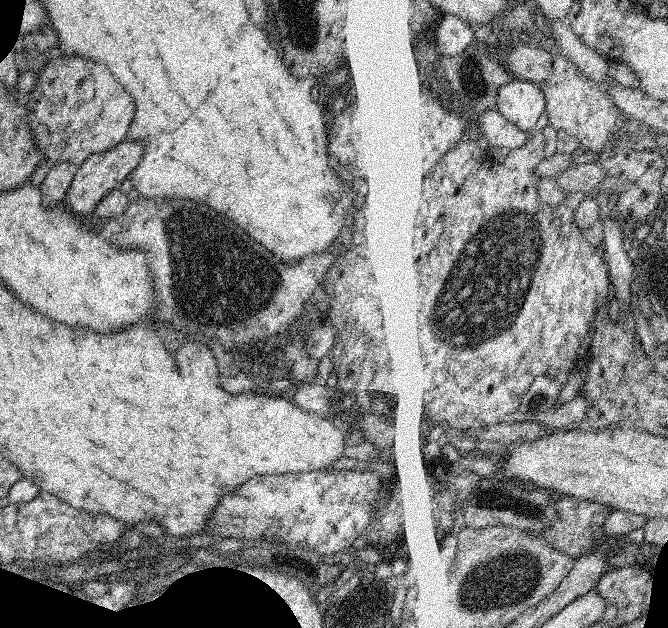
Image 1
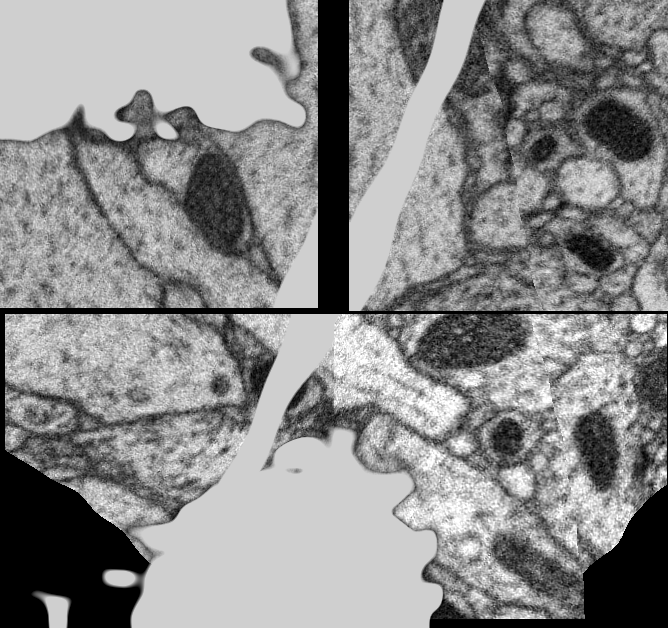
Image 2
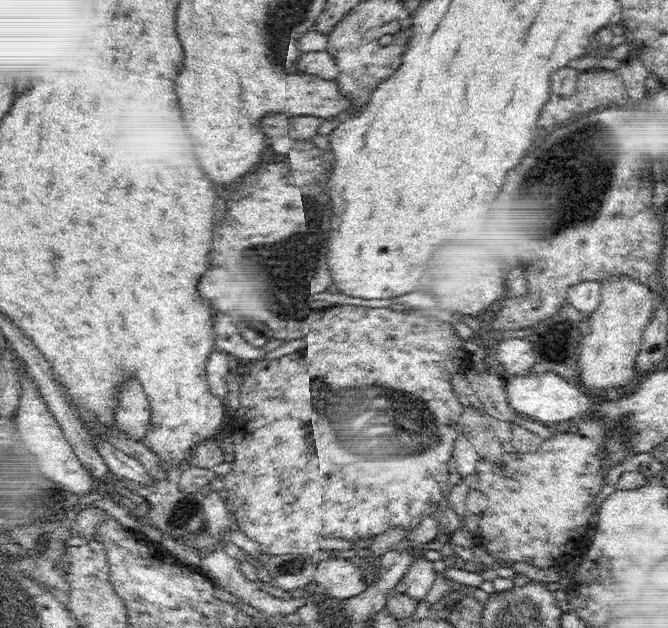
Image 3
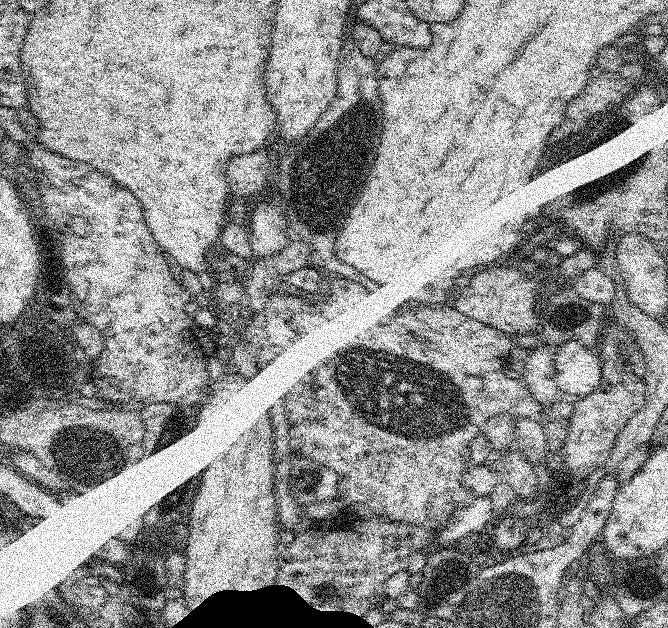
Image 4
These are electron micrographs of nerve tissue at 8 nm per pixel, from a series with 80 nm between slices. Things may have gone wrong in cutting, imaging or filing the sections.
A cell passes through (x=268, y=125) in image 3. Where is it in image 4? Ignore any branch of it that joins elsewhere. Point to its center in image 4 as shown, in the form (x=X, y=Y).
(x=395, y=20)

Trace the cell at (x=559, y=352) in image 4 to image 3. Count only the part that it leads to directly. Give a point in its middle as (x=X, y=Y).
(x=546, y=397)

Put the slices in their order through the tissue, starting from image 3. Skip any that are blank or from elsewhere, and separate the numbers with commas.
3, 1, 4, 2

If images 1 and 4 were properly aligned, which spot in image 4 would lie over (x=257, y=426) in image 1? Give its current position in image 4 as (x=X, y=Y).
(x=195, y=200)

